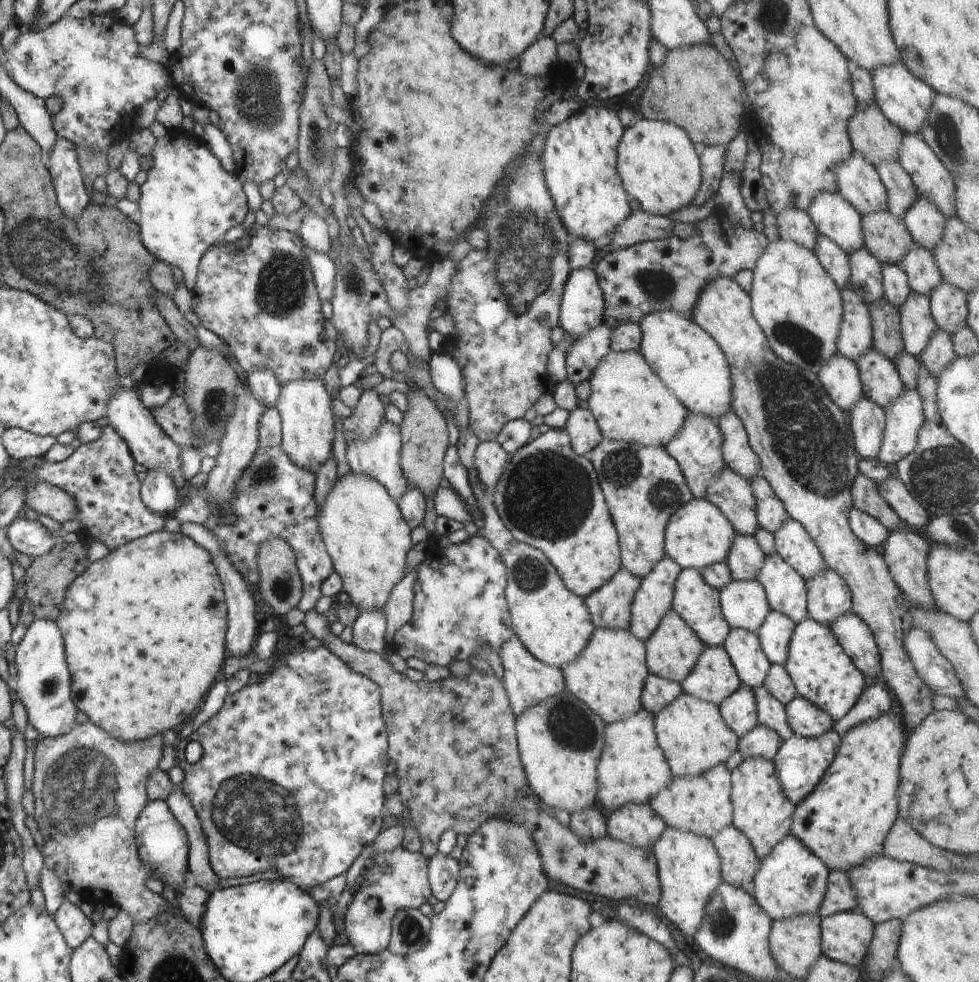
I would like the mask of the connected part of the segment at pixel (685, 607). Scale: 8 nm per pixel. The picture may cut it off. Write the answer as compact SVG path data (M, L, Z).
M695 568L681 569L675 582L672 609L678 612L678 616L696 632L706 647L723 646L730 634L730 625L722 616L719 590L708 586L702 573Z

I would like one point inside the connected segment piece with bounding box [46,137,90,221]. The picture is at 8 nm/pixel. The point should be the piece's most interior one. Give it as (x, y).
(72, 197)

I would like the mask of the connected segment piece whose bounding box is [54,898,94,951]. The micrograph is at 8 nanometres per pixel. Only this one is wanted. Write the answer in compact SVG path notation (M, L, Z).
M66 898L56 911L54 918L65 940L75 951L85 940L93 936L93 921L80 908Z

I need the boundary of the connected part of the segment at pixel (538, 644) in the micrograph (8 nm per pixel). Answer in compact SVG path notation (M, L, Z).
M475 467L467 471L468 482L474 497L477 498L482 512L480 535L500 552L504 561L507 578L505 599L511 616L511 624L517 637L524 644L524 648L542 664L563 669L570 662L574 662L580 652L588 646L592 638L594 625L590 613L586 608L585 598L570 592L556 568L541 550L526 543L518 542L510 530L500 520L493 499L486 495L484 486L480 484Z

